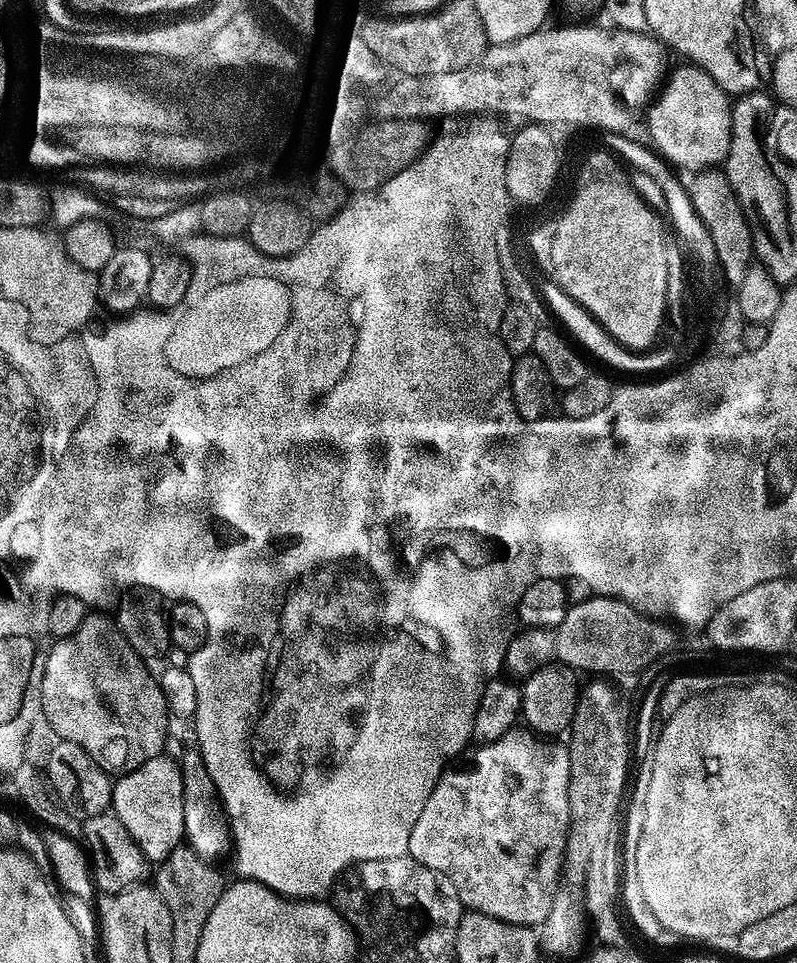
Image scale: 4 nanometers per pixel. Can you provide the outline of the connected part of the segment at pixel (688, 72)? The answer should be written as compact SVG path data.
M695 66L684 67L688 68L680 68L676 73L671 73L658 99L647 111L646 120L648 118L648 132L653 140L651 143L658 149L660 156L673 165L681 164L684 168L695 169L696 156L717 156L717 158L727 156L732 133L733 101L728 93L722 90L722 86L718 86L718 82L710 78L710 74Z

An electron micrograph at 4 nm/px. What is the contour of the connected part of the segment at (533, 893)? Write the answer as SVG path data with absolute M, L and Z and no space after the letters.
M517 726L506 734L502 734L502 738L498 738L494 742L479 745L469 764L464 764L461 768L449 766L444 769L434 790L430 790L430 798L426 798L426 806L422 806L422 814L418 814L418 822L414 822L414 830L410 830L408 855L418 862L422 862L422 866L435 872L437 877L443 878L446 884L446 879L448 879L449 885L447 884L447 887L469 912L481 912L507 924L523 924L525 926L538 926L546 918L550 903L549 897L547 895L544 897L544 883L548 880L548 867L556 859L558 861L561 859L568 831L568 765L561 757L560 760L556 757L555 750L548 744L551 743L547 739L541 738L537 733Z

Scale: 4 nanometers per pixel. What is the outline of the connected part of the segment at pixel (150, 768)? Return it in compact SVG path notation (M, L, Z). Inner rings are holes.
M161 754L142 762L138 770L124 773L112 785L111 811L130 830L130 838L138 842L149 862L163 862L185 839L179 763L172 756Z

